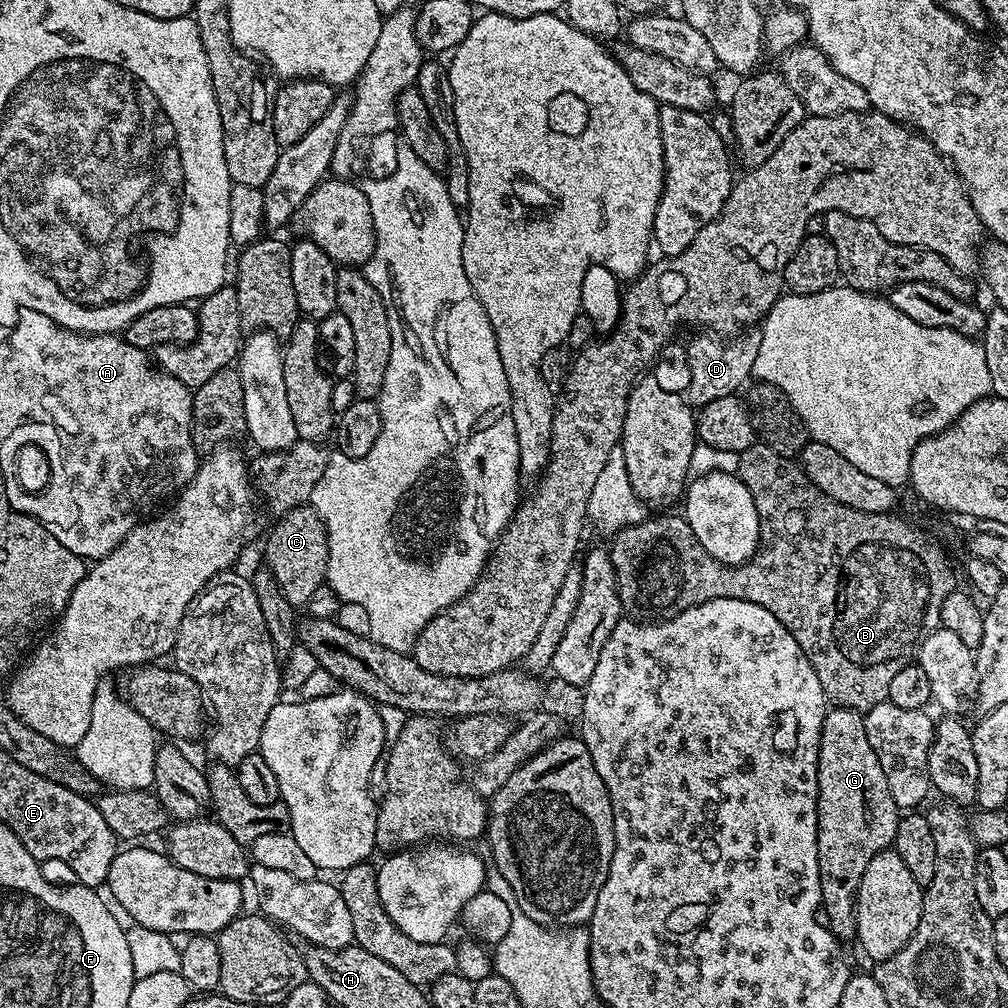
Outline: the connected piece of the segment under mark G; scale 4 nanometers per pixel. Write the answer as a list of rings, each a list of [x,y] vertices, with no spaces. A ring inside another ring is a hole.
[[[832,706],[824,713],[822,734],[818,746],[818,802],[816,803],[816,813],[818,814],[818,874],[822,886],[822,916],[837,940],[848,942],[856,935],[856,891],[862,882],[862,874],[866,874],[866,866],[870,866],[870,858],[874,858],[874,854],[887,852],[893,847],[898,822],[902,815],[901,809],[897,808],[894,802],[894,798],[890,798],[890,786],[886,786],[886,774],[882,774],[882,765],[878,762],[878,754],[874,754],[874,750],[870,746],[870,738],[866,738],[864,717],[852,708]]]

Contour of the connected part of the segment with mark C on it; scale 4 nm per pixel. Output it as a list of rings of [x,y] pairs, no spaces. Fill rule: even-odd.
[[[311,506],[290,510],[275,523],[264,544],[266,567],[278,582],[286,602],[294,606],[307,605],[315,591],[325,587],[328,575],[328,535],[324,524]]]

